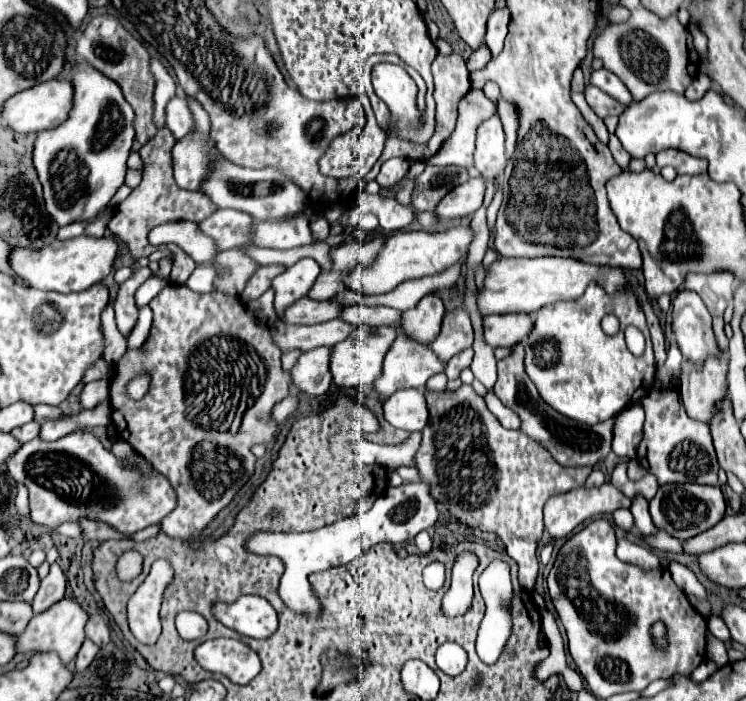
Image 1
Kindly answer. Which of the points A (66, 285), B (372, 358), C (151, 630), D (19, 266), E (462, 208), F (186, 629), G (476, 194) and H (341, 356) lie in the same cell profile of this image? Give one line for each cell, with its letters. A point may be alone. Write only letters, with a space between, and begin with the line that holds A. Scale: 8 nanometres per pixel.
A D
B H
C
E G
F

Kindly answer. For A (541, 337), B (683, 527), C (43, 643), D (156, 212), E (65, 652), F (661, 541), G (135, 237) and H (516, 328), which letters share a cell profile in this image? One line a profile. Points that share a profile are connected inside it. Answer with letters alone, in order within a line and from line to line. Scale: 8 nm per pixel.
A
B
C E
D G
F
H

